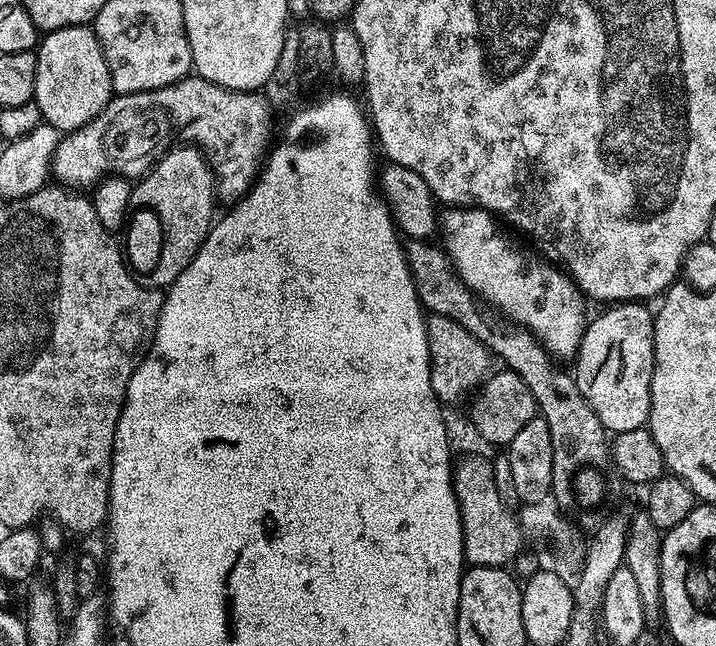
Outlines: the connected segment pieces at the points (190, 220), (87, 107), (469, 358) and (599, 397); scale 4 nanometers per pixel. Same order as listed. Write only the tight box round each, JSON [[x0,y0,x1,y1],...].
[[132,146,214,289],[34,24,113,134],[424,315,490,405],[574,302,654,433]]

